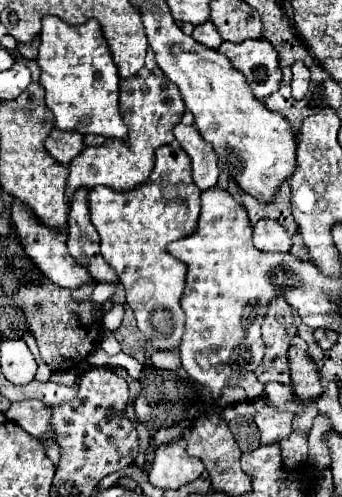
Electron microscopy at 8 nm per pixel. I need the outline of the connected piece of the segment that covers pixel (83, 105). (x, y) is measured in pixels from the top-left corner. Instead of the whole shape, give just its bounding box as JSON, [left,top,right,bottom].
[37,16,127,140]

